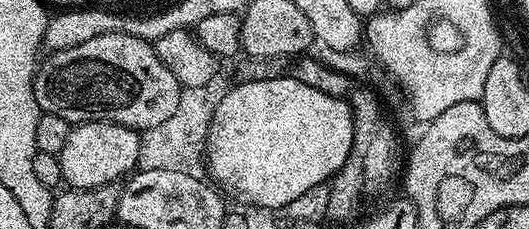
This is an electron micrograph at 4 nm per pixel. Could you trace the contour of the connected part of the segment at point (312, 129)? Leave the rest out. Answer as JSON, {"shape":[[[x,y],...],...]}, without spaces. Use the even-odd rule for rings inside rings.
{"shape":[[[292,76],[286,78],[257,78],[254,82],[241,82],[238,86],[233,86],[221,99],[217,98],[213,107],[213,119],[210,121],[208,142],[205,144],[204,157],[209,162],[209,170],[213,173],[212,181],[216,183],[222,191],[234,194],[241,202],[246,202],[250,208],[263,208],[273,211],[280,211],[291,201],[299,199],[303,192],[308,192],[316,185],[326,185],[335,174],[343,168],[344,161],[347,160],[348,153],[352,146],[352,124],[353,109],[344,97],[328,95],[319,92],[312,86],[300,83]]]}

